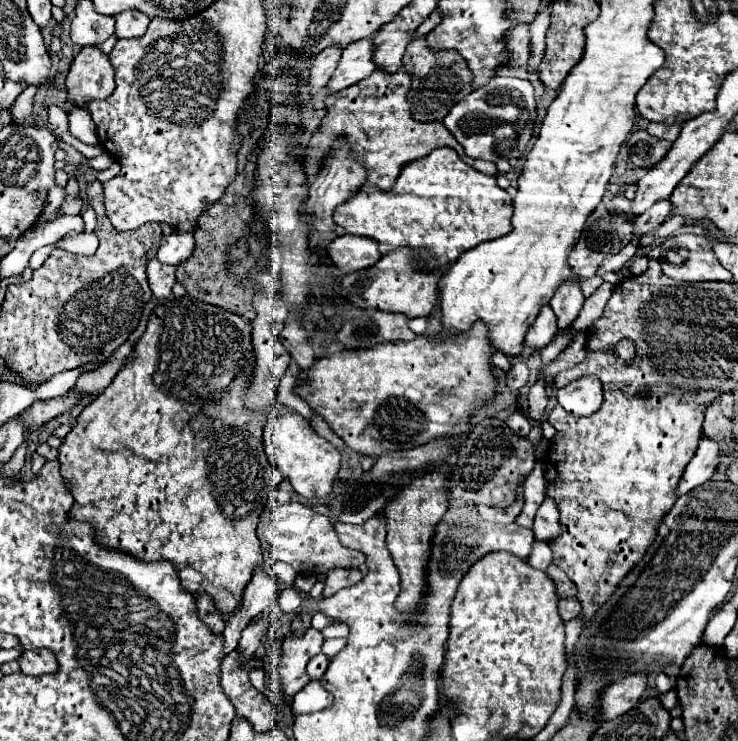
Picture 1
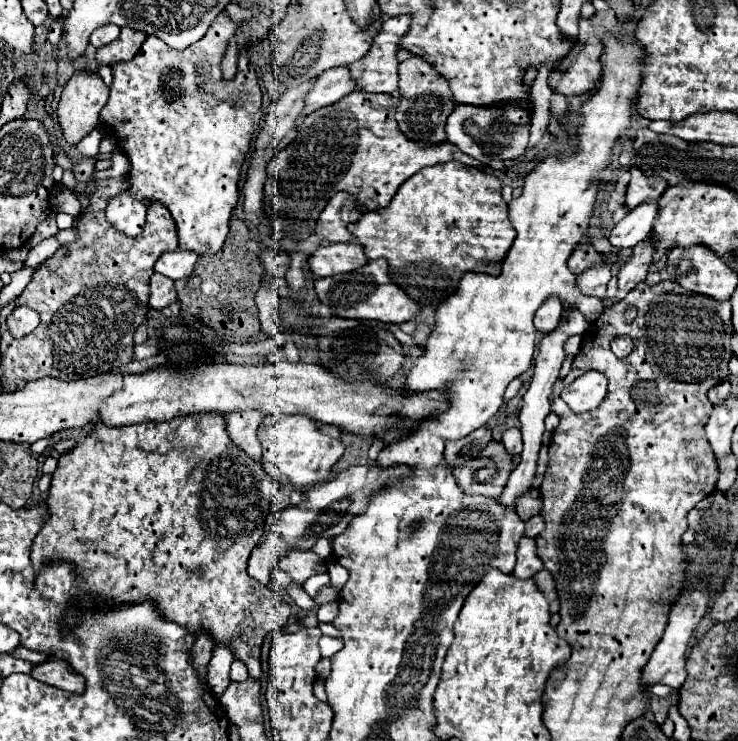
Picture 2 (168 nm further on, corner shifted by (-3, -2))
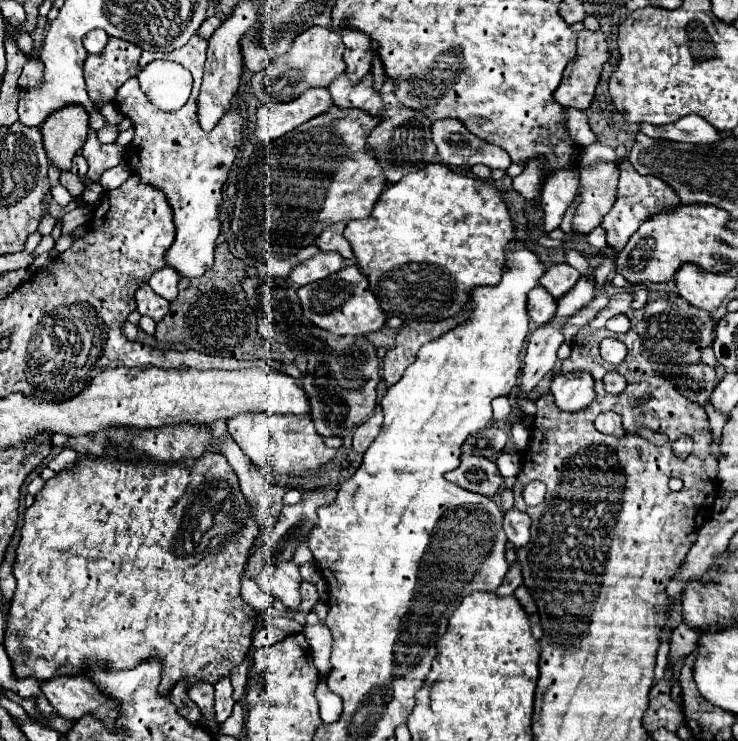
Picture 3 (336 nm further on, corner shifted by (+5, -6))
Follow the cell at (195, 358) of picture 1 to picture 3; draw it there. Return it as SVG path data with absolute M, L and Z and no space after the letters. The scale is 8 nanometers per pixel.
M205 452L203 458L195 460L193 468L185 462L177 464L159 464L153 460L117 460L117 458L85 458L81 456L77 466L69 472L59 472L51 478L45 488L35 496L31 508L27 508L23 526L21 526L21 540L17 546L17 556L13 564L13 576L17 580L17 588L13 600L9 602L7 622L21 622L21 642L17 636L7 628L5 632L5 650L13 662L13 674L17 678L37 678L41 682L57 676L77 676L85 674L93 668L99 670L131 670L145 660L159 658L163 662L161 670L161 694L169 694L169 690L179 682L187 680L187 688L195 682L203 680L215 684L219 678L227 676L233 666L237 666L249 652L251 636L255 632L253 620L249 612L255 612L249 604L241 600L241 576L251 554L253 542L259 534L259 526L249 518L249 506L239 490L239 480L235 470L229 466L227 458L219 452Z

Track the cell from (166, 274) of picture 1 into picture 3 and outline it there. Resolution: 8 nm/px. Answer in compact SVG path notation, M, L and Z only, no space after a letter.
M143 284L137 292L135 292L135 300L137 300L137 312L143 316L153 318L155 322L159 322L167 310L169 310L169 302L163 300L161 296L157 296L149 284Z

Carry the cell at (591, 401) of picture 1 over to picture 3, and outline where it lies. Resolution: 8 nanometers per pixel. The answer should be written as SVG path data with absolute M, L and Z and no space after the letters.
M555 372L551 394L555 404L565 412L577 412L591 404L595 398L593 378L587 372Z

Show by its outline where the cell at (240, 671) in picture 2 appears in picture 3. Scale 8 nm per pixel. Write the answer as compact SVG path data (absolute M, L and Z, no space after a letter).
M221 678L217 684L215 684L215 716L217 716L217 722L225 722L231 712L233 712L233 698L231 698L231 684L229 684L229 678Z

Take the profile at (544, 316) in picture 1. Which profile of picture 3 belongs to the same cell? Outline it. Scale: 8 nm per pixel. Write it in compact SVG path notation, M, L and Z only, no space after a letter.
M535 286L527 298L529 318L537 326L543 326L545 322L549 322L549 318L553 318L553 310L557 310L557 300L543 286Z

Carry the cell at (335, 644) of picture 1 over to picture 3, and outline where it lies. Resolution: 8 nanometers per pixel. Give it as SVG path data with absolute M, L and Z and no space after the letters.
M313 624L313 626L305 626L303 628L303 636L311 648L313 654L313 662L317 666L317 670L321 674L329 674L331 670L331 662L329 662L329 652L331 652L331 634L323 624Z

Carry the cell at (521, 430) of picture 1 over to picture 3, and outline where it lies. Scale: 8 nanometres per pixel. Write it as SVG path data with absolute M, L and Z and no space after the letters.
M501 452L497 458L497 468L501 472L501 476L509 478L509 476L517 476L519 468L521 468L521 458L519 454L509 454L509 452Z

